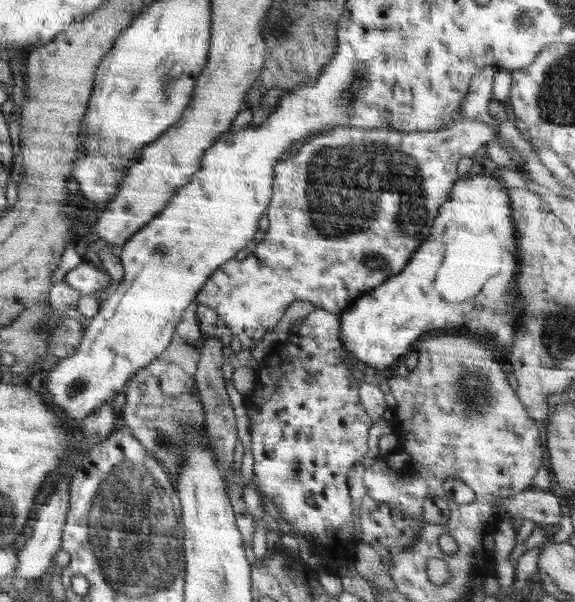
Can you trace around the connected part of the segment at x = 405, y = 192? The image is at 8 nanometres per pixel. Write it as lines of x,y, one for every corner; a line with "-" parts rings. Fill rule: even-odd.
457,119
449,125
445,125
443,129
437,131
391,131
391,129
345,129
345,127
335,127
329,133
323,133
319,137
315,137
313,141
305,143
297,155
293,155
287,161
281,161
279,165
275,165
273,169
273,197
271,203
265,211
265,217
269,221
269,229
263,231
265,237
261,243
257,243
257,247
241,261
227,261
223,263
209,279
209,283
205,287
201,287
197,301
201,305
209,305
211,309
217,311
217,315
223,319
223,323
229,327
229,331
233,333
233,337
237,337
237,341
241,343
243,351
255,351
255,347
259,347
259,343
263,343
263,339
267,339
267,335
275,335
275,327
279,327
279,323
283,323
283,319
287,319
287,307
291,307
291,303
299,303
299,301
309,301
315,309
325,309
333,315
343,313
347,307
351,307
351,303
355,299
359,299
361,295
367,295
371,289
387,283
393,275
399,275
399,271
403,271
403,267
407,267
411,255
415,253
415,249
427,239
427,235
431,233
435,215
439,211
439,207
443,203
449,201
449,193
453,191
451,187
453,181
457,179
455,175
455,163
461,157
473,157
473,153
481,147
485,147
487,143
495,143
499,141
497,135
493,135
487,127
483,129
483,125
479,125
477,121
465,121
465,119

